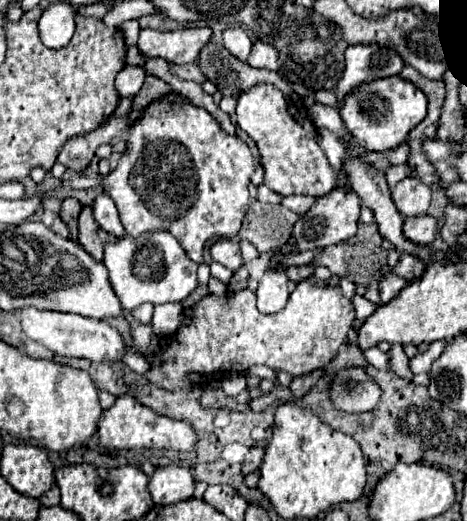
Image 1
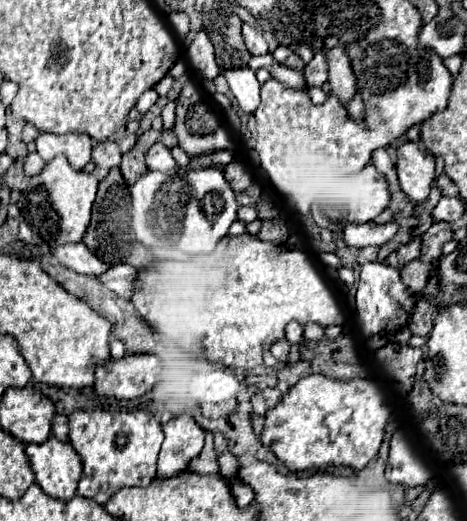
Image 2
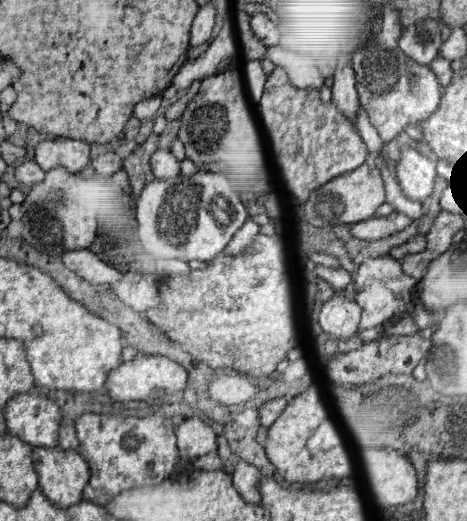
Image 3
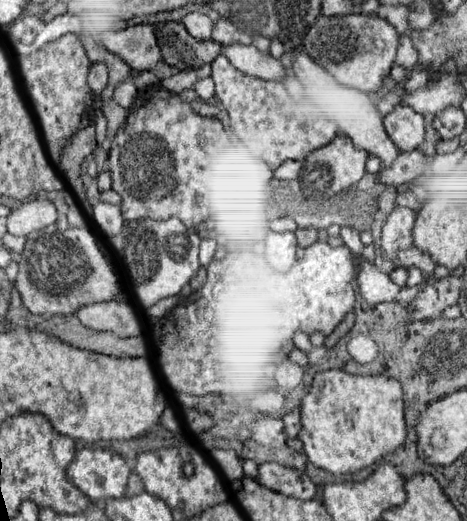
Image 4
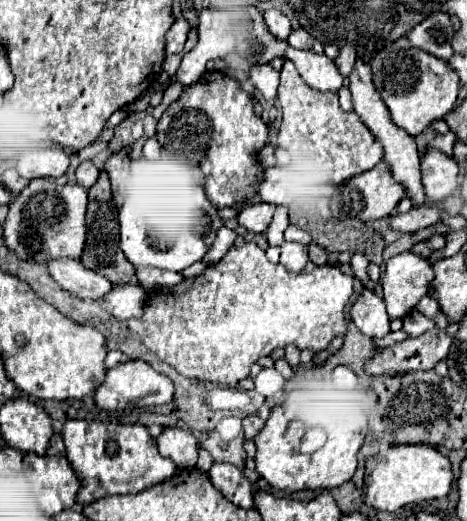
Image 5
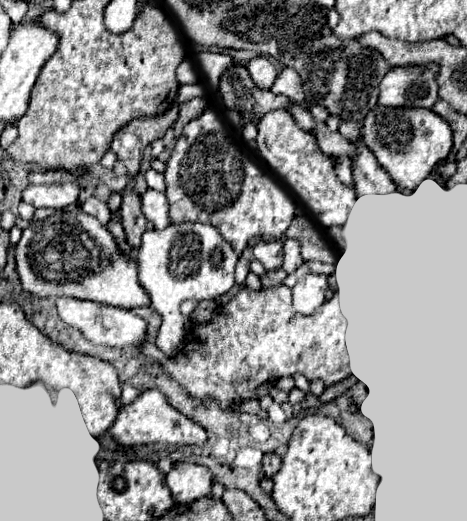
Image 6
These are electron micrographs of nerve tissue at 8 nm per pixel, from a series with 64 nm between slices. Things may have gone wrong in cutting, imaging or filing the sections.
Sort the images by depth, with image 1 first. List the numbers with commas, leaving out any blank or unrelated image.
1, 6, 4, 5, 3, 2

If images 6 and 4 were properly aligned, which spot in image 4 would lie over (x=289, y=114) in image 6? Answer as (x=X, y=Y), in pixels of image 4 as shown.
(x=235, y=59)

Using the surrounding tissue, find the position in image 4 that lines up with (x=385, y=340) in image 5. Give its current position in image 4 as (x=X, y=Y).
(x=394, y=298)

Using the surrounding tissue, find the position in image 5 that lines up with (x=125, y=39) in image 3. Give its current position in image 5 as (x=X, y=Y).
(x=104, y=45)

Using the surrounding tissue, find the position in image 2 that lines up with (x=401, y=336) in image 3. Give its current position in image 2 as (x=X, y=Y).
(x=396, y=347)

